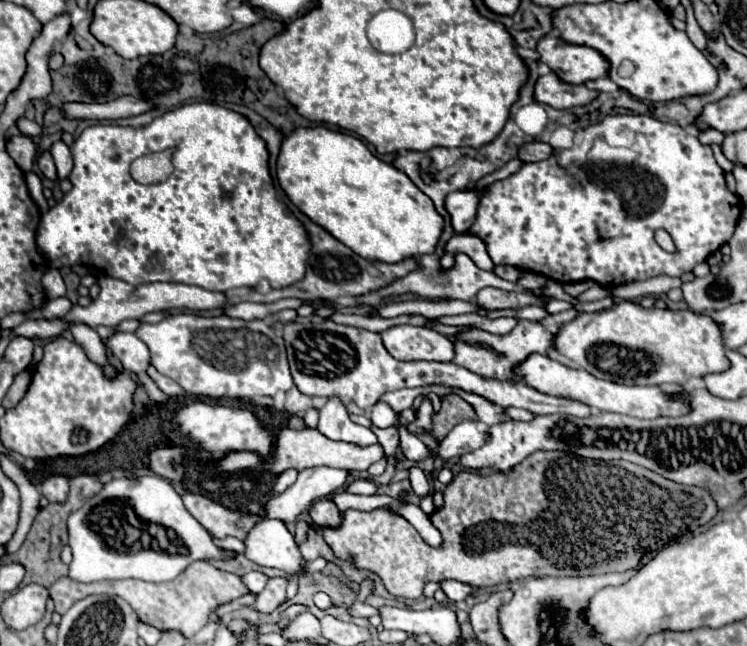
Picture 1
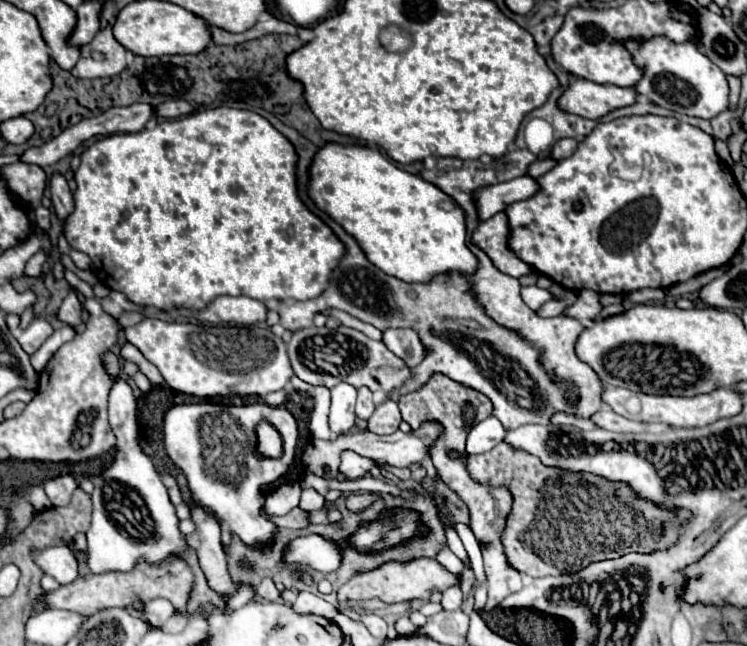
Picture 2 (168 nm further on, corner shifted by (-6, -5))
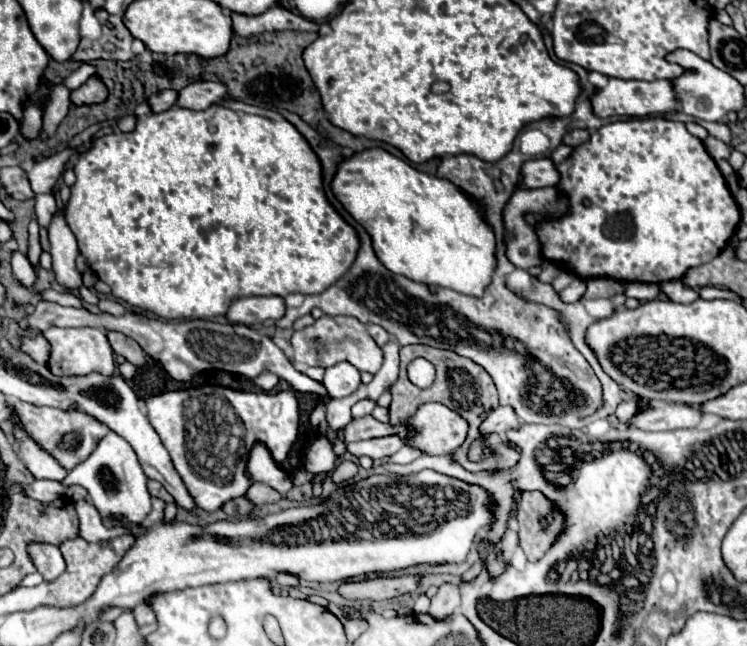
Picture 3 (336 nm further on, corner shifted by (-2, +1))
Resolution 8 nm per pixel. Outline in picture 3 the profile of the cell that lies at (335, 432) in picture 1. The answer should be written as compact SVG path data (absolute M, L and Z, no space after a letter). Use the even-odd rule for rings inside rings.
M336 364L334 368L326 368L324 386L330 398L346 398L360 386L360 372L352 364Z

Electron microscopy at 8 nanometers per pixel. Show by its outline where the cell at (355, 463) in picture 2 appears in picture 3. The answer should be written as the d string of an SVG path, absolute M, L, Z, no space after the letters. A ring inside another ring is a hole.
M384 436L378 440L350 442L350 444L346 444L346 450L356 458L370 456L372 460L384 460L384 458L390 458L394 452L398 452L402 446L404 446L404 442L398 436Z

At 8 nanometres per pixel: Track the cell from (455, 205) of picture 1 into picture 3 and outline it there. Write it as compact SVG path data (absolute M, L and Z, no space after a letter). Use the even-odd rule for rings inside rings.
M538 158L538 160L528 160L524 162L522 170L520 170L520 184L518 188L546 188L546 186L556 186L558 184L558 172L556 166L552 164L550 158Z

